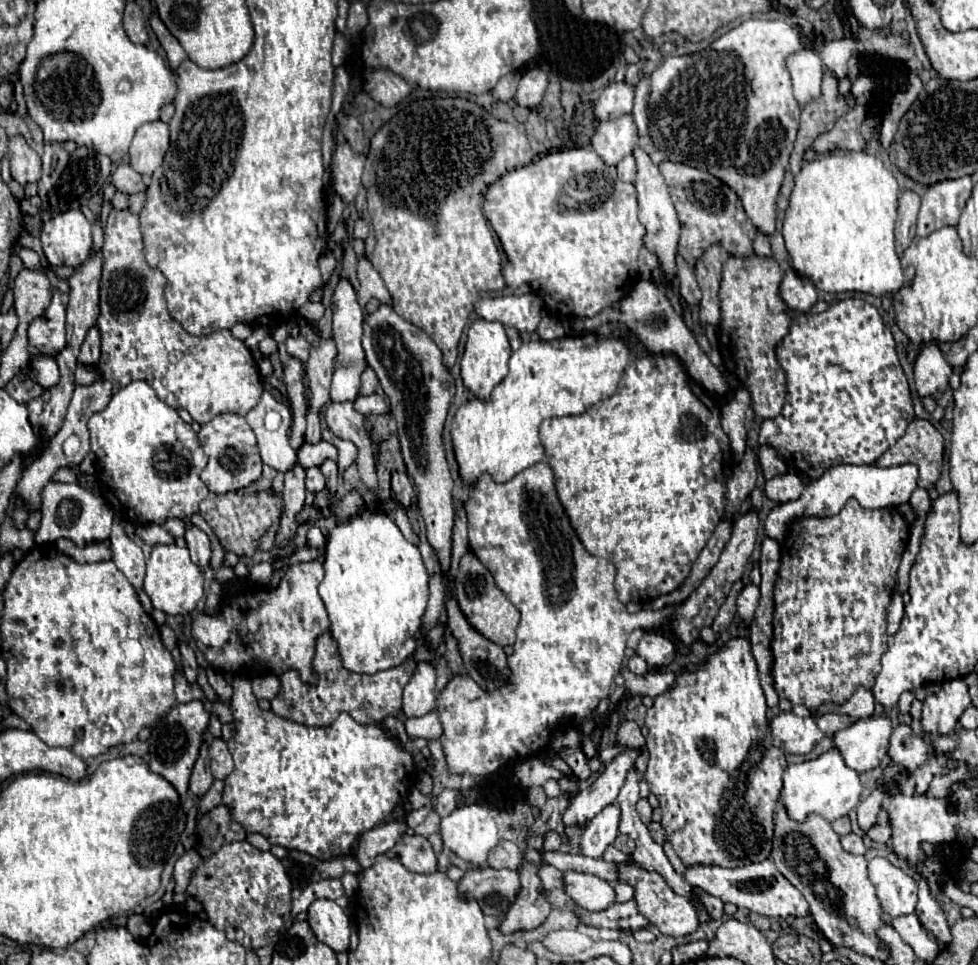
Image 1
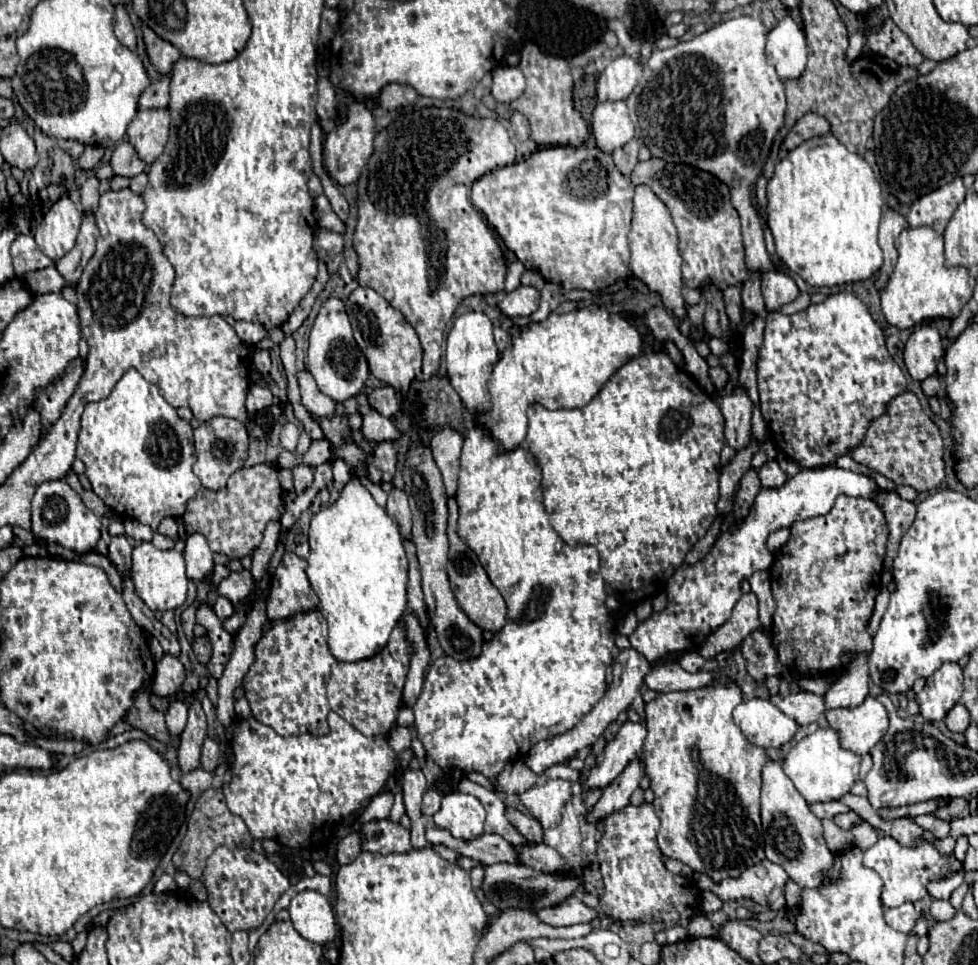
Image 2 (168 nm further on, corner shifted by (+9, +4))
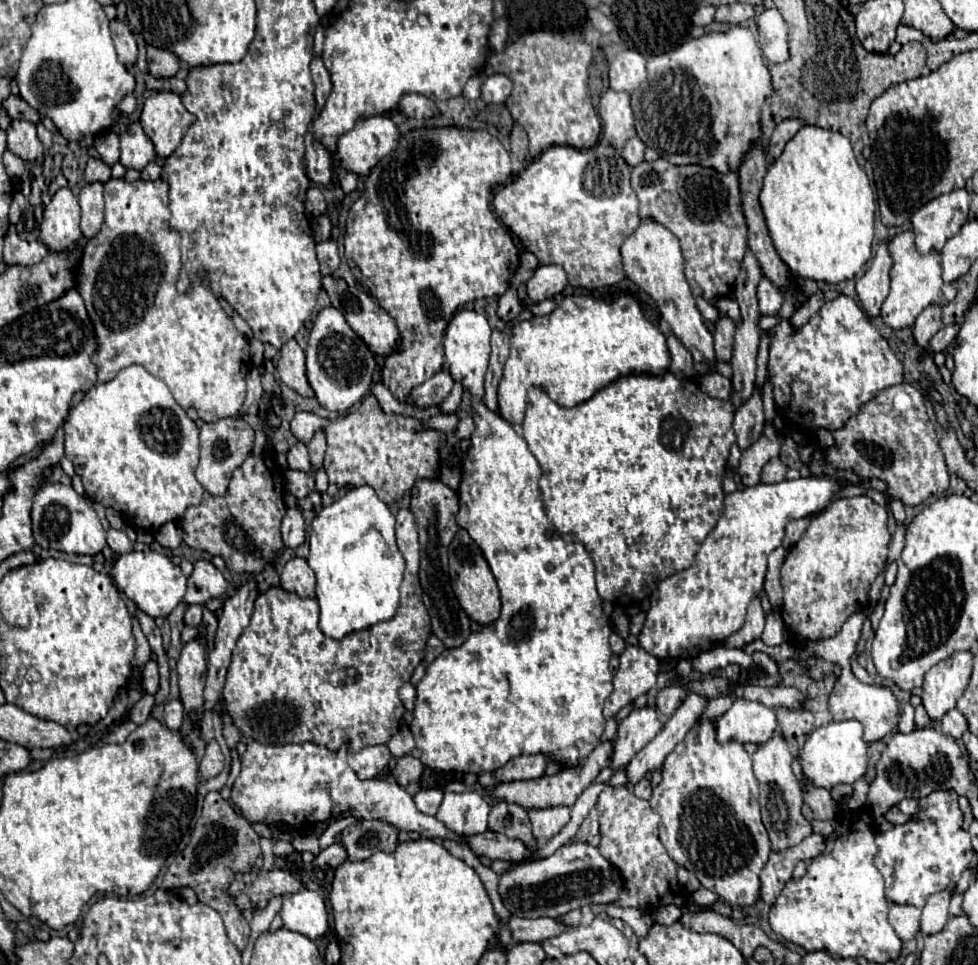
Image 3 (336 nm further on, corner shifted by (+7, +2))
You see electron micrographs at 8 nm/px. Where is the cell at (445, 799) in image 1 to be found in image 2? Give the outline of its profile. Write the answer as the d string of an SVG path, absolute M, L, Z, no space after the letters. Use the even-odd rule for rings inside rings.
M427 790L427 792L423 794L421 812L423 812L425 816L433 816L439 808L441 808L441 794L435 792L435 790Z

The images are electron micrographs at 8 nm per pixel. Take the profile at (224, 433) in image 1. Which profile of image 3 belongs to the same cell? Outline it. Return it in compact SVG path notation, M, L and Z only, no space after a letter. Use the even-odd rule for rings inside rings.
M223 418L213 424L201 426L201 460L195 470L199 484L213 496L223 496L227 492L227 484L235 468L243 464L243 460L251 454L253 448L253 430L241 418Z

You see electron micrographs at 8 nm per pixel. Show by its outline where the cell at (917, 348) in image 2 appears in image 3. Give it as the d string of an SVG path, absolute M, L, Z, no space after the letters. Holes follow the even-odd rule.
M929 306L919 314L919 318L915 320L915 326L913 326L913 338L915 338L917 346L921 348L921 354L927 354L927 344L939 332L941 326L943 326L943 322L941 322L939 306Z

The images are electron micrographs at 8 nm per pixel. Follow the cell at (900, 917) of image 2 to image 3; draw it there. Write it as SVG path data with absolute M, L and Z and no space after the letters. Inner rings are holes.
M909 904L889 906L889 924L895 928L901 940L911 940L917 936L919 920L921 920L921 910L915 906L909 906Z

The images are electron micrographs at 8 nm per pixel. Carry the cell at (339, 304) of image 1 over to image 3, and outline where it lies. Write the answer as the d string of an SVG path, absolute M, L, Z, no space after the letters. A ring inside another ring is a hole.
M329 306L317 314L309 334L305 356L307 356L307 378L321 406L333 412L345 412L365 398L377 362L375 356L365 346L365 342L349 328L345 316L337 308Z

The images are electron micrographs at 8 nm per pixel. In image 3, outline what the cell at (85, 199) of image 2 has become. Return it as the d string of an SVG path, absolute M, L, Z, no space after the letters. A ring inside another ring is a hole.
M91 158L87 168L85 168L85 180L87 180L87 184L93 184L93 182L105 184L109 178L111 178L111 168L105 166L101 160Z

